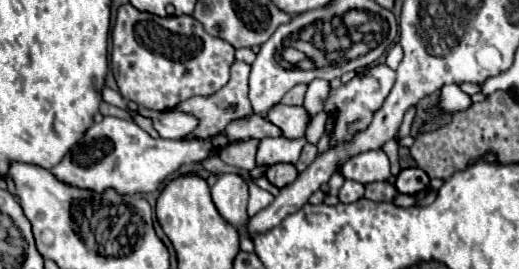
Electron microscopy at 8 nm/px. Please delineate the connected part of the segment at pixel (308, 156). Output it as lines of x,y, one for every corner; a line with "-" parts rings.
305,144
305,148
303,148
303,152
301,152
301,158
299,158
299,162
295,164
295,168
299,170
299,172
303,172
313,160
315,160
315,156
317,156
317,146
315,144

